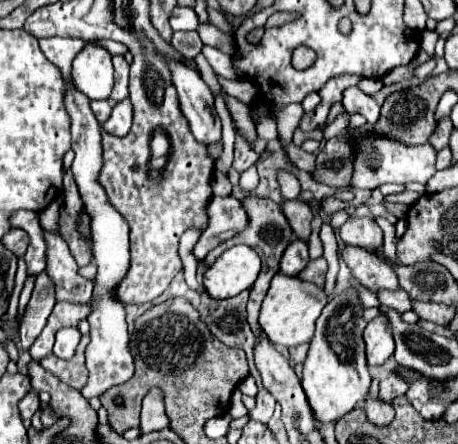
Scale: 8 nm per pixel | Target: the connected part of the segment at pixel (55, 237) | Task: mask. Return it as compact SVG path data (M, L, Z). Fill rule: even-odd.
M42 230L46 236L46 274L56 286L56 300L88 302L92 298L92 282L78 274L78 264L60 234Z

